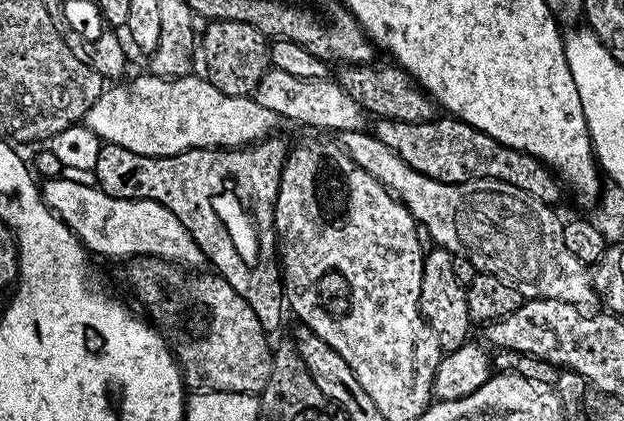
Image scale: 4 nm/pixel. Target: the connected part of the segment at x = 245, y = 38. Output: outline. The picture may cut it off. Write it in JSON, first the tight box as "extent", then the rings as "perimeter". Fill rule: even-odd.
{"extent":[200,19,270,96],"perimeter":[[[215,19],[205,24],[206,28],[200,31],[200,63],[206,66],[204,78],[220,93],[229,95],[253,96],[255,88],[270,67],[270,51],[268,37],[255,26],[248,25],[244,21],[232,21],[231,19]]]}

